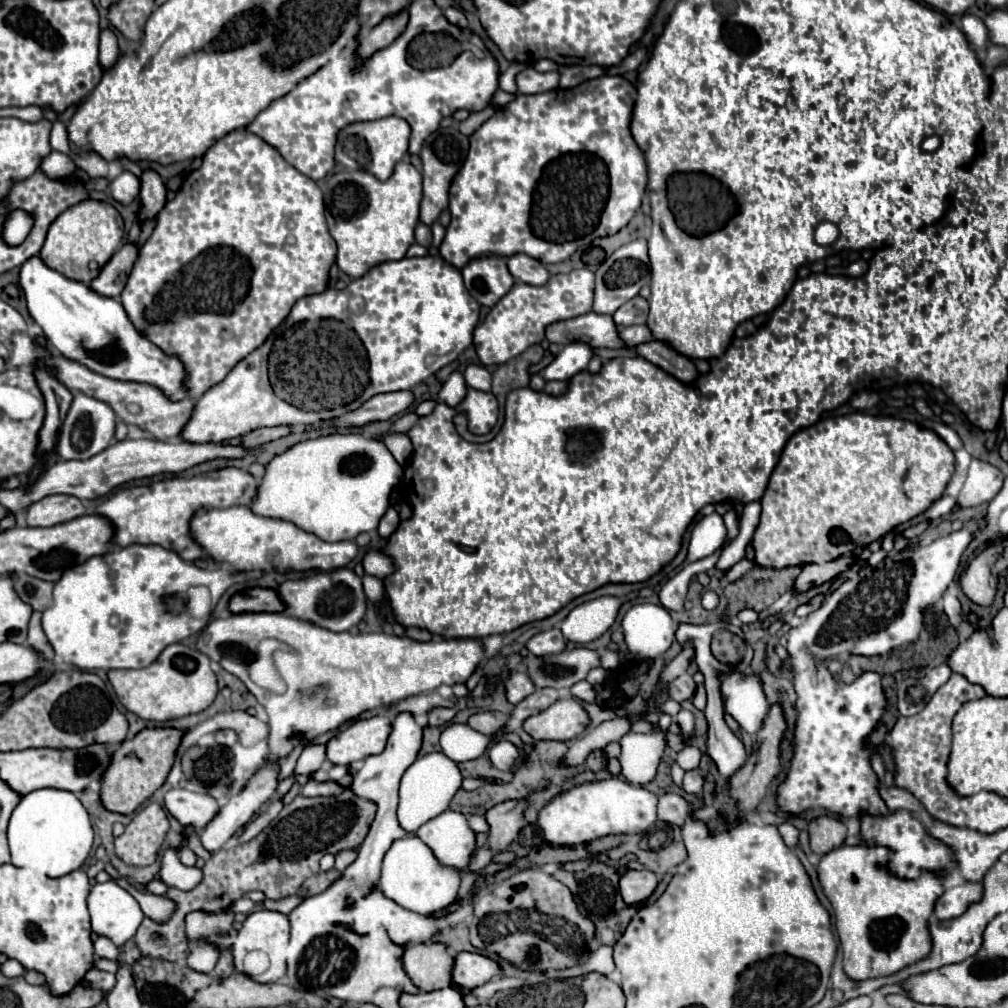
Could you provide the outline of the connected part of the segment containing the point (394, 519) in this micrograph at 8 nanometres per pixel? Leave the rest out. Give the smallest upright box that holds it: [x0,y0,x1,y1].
[378,508,400,538]

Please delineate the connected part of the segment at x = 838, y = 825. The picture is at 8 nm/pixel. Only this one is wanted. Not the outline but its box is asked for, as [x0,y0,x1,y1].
[808,816,846,856]

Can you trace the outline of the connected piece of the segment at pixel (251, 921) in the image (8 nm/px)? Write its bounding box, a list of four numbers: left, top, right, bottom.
[230,910,290,982]

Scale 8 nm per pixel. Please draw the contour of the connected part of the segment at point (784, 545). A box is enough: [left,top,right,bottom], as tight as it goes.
[752,412,954,568]

